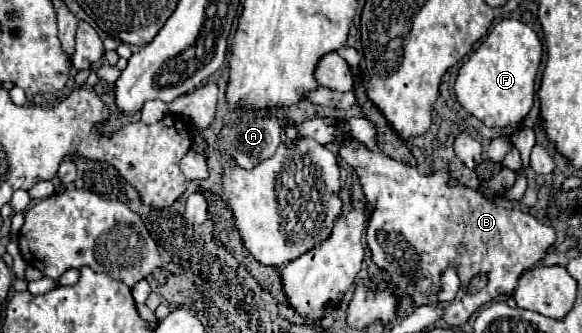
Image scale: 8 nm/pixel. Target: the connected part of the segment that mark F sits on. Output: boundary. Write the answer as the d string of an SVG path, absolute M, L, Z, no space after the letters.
M500 20L488 38L470 54L458 70L454 92L458 102L490 128L518 124L534 104L534 78L542 58L538 34L520 20Z

